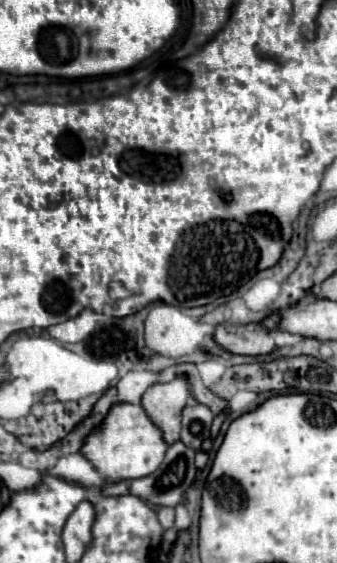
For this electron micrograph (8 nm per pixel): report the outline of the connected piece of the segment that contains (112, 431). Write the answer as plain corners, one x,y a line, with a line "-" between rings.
117,404
109,410
101,428
91,432
85,440
83,456
101,472
109,482
117,480
137,480
153,474
157,466
163,462
167,452
167,442
163,440
163,432
153,424
143,406
135,404

